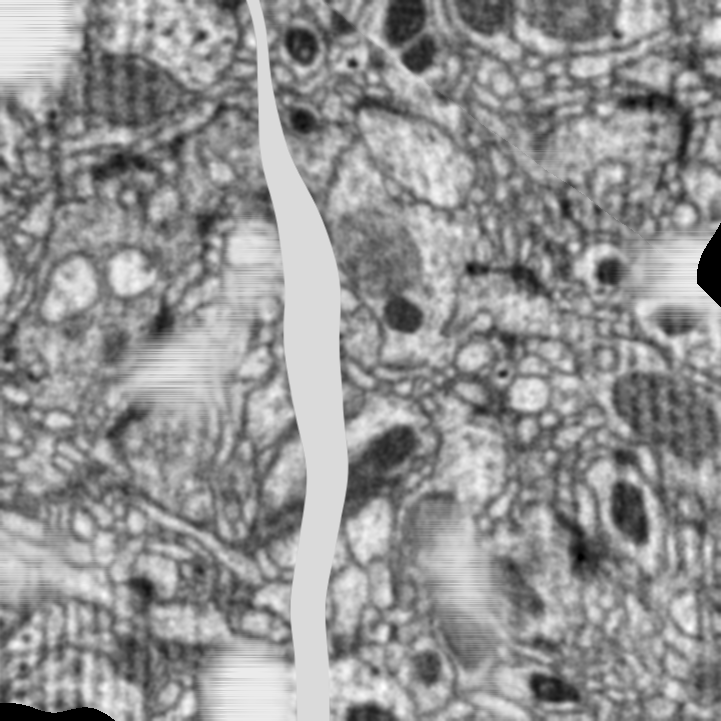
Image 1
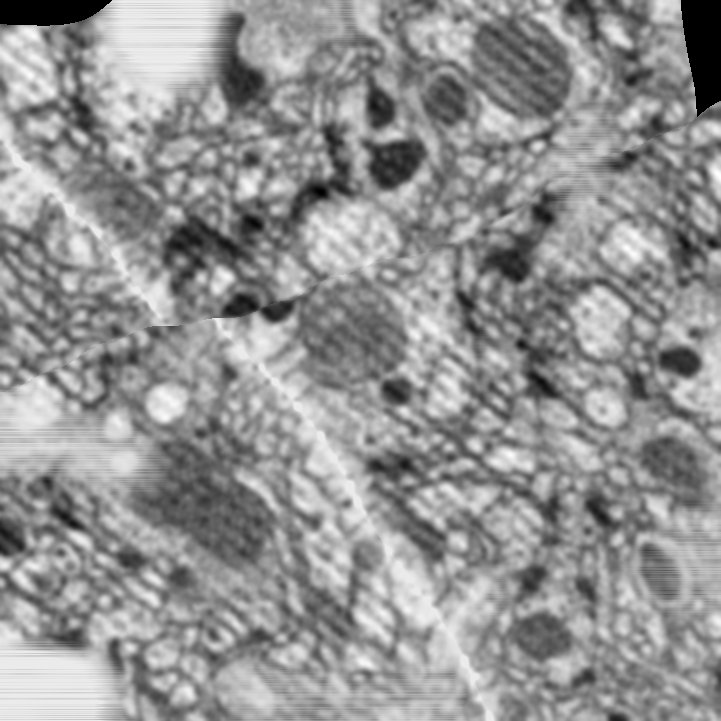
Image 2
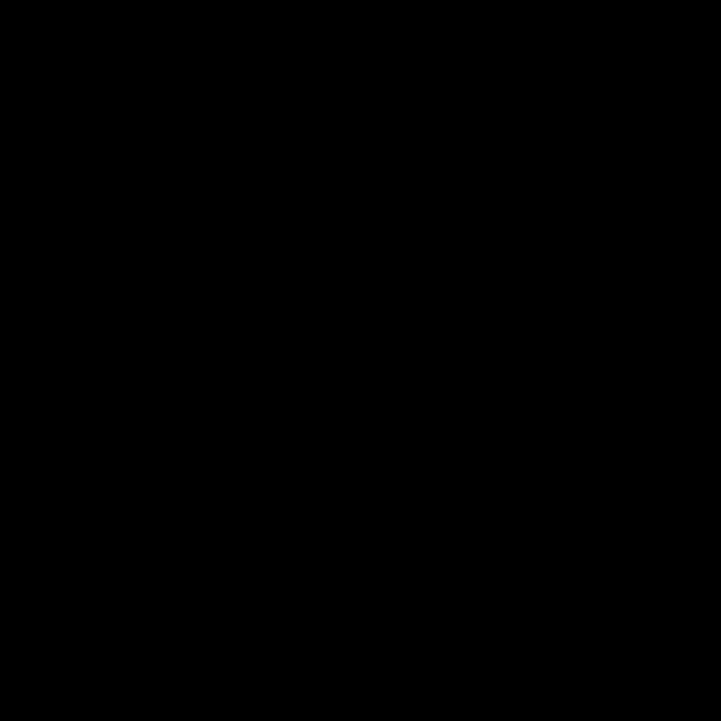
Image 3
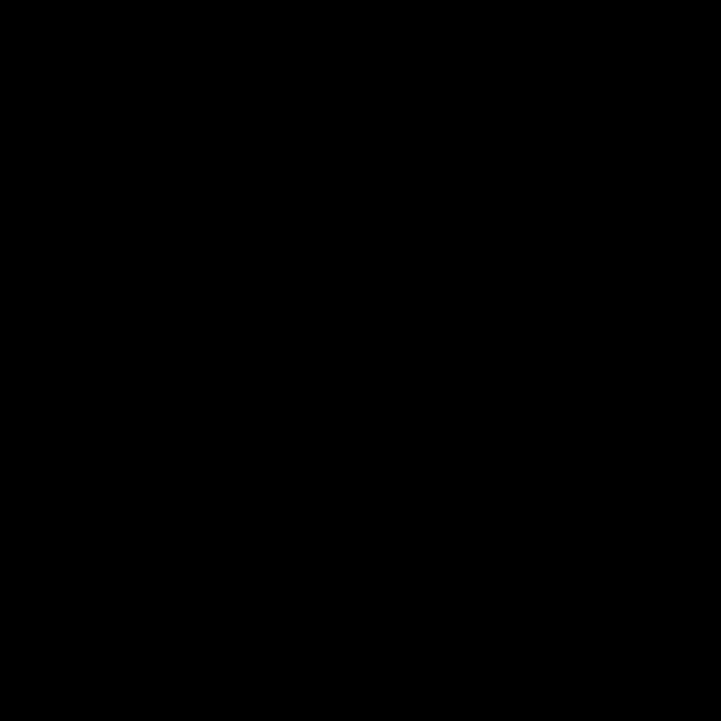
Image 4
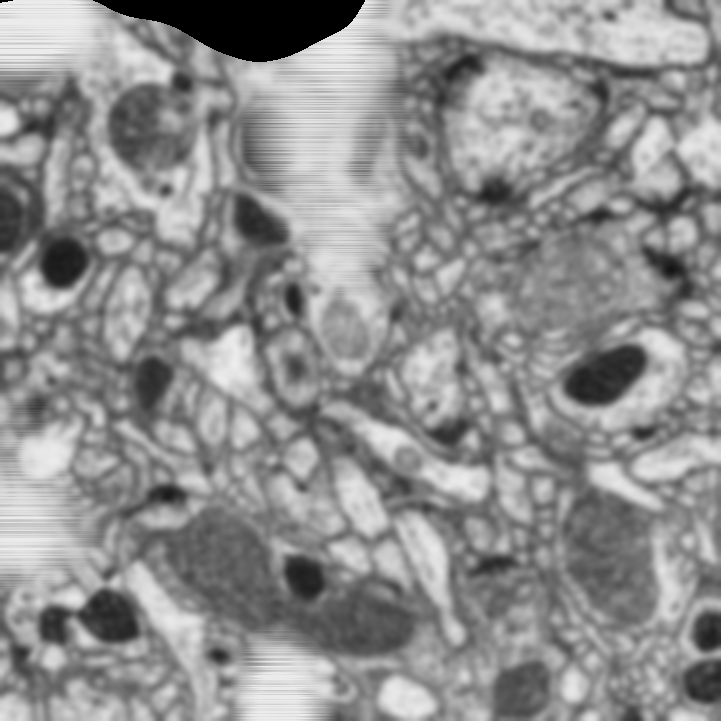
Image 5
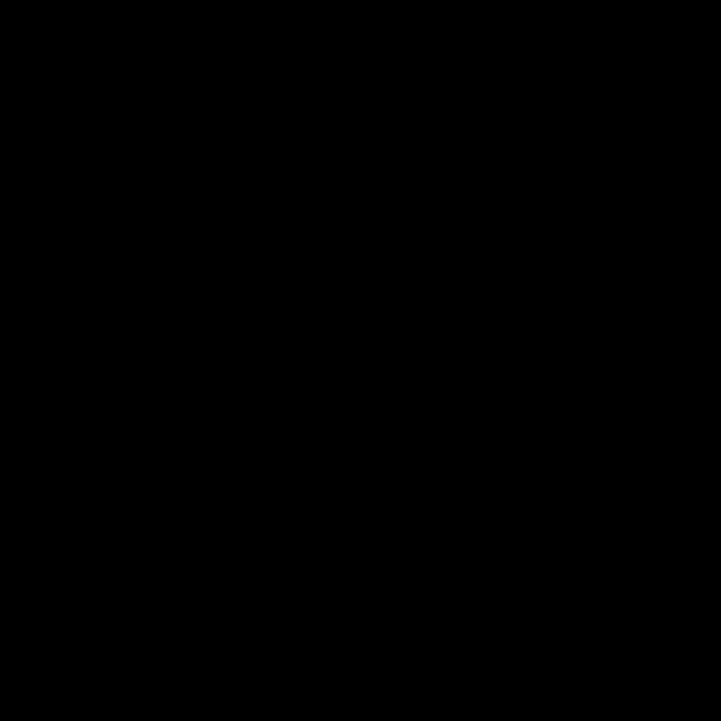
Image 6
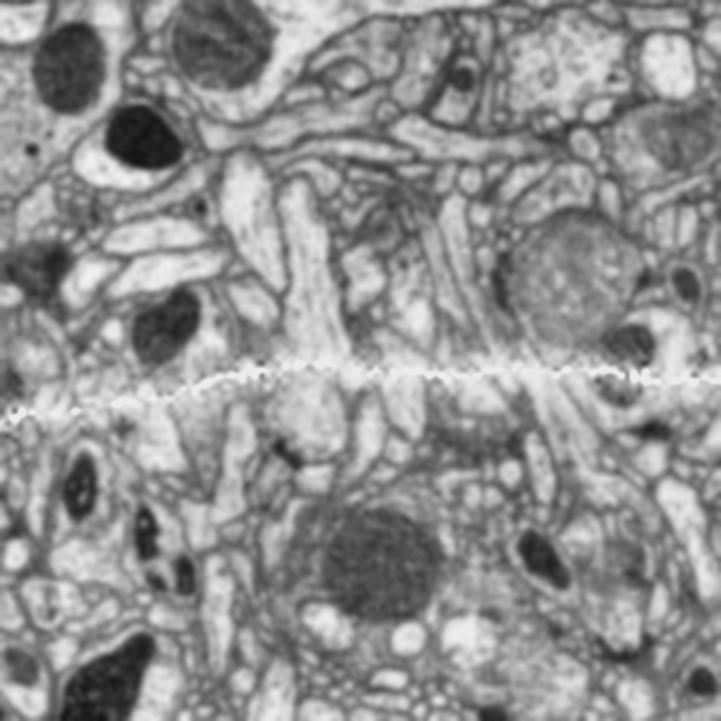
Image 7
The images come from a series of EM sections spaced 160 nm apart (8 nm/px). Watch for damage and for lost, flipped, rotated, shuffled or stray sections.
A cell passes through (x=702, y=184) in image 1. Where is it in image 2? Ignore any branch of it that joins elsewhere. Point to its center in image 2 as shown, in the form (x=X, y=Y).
(x=704, y=211)

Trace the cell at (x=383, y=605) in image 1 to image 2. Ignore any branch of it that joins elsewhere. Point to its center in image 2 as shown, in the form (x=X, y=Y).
(x=442, y=652)

